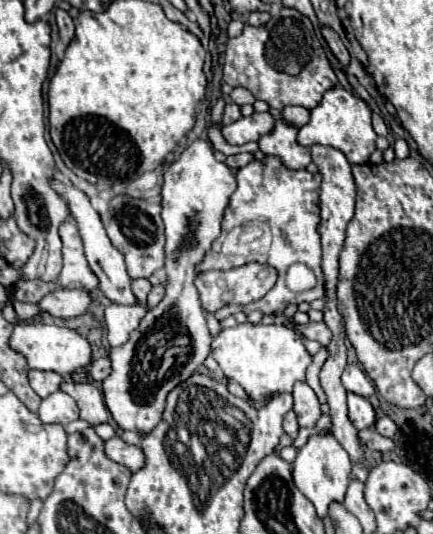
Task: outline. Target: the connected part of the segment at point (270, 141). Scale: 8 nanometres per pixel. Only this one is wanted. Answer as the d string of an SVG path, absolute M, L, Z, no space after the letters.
M270 108L269 112L276 118L276 128L272 134L266 134L258 140L262 154L280 158L284 162L284 166L290 170L306 168L312 162L312 158L310 158L310 150L296 142L298 130L282 120L280 110Z

